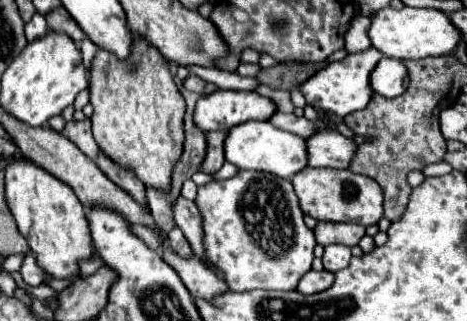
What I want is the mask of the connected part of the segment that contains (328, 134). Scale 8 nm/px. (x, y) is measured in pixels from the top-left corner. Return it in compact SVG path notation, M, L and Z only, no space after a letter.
M324 129L306 139L308 167L346 169L354 151L356 151L356 145L348 137L332 129Z

